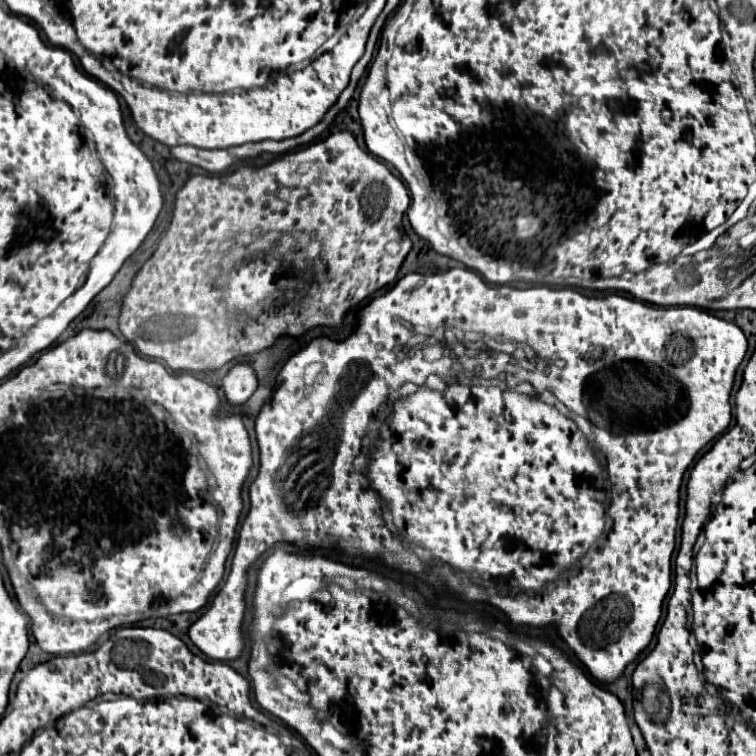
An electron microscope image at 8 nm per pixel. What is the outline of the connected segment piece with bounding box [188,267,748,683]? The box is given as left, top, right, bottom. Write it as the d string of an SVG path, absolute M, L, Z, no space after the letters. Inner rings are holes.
M462 267L448 269L444 273L434 273L434 275L408 273L394 287L386 289L384 293L374 297L366 307L362 307L358 311L358 323L356 323L356 327L352 329L352 333L346 339L334 341L334 339L322 335L322 337L316 337L302 351L292 355L286 361L286 365L280 369L280 373L278 373L272 397L262 405L262 409L260 409L260 413L256 417L256 433L258 433L258 445L260 445L260 471L258 471L258 477L254 479L254 483L250 485L250 513L244 519L244 525L240 529L238 545L236 545L236 551L234 551L234 557L232 557L232 571L230 571L224 587L212 599L208 611L190 627L188 635L194 641L194 645L202 653L206 653L210 659L214 659L214 653L216 653L218 661L234 661L234 659L238 659L242 655L244 645L246 645L246 635L242 631L242 619L246 615L246 601L244 601L244 595L246 595L246 573L268 549L272 549L280 541L286 541L286 543L294 543L296 547L308 549L308 551L334 547L334 549L346 553L348 557L364 557L364 559L376 561L380 565L386 565L386 567L390 567L394 571L402 571L402 573L419 571L423 573L422 576L431 585L446 591L446 594L443 595L444 597L448 596L447 593L452 593L463 601L488 602L500 609L502 613L506 613L506 617L510 619L512 625L552 627L558 633L558 637L570 647L574 657L588 669L588 673L596 681L612 683L612 681L620 679L624 675L624 669L640 657L640 653L650 645L650 641L654 637L656 623L658 623L658 619L662 615L662 601L664 601L664 597L666 597L666 593L670 589L670 559L672 559L672 551L674 551L676 505L678 505L678 495L680 495L678 493L680 491L680 483L682 483L684 471L694 461L696 453L704 445L708 445L714 437L724 433L726 427L730 425L730 419L732 419L730 391L732 391L736 369L738 369L738 365L742 363L742 359L746 355L748 341L746 341L746 335L742 333L742 329L736 323L718 319L715 315L706 313L706 311L702 311L702 309L697 307L656 307L656 305L650 305L650 303L642 303L642 301L618 295L618 293L610 293L610 295L604 295L604 297L586 297L586 295L582 295L576 289L570 289L570 287L554 289L556 286L572 285L572 280L573 277L568 277L568 279L552 277L553 287L540 285L540 287L518 289L521 281L516 281L516 279L510 281L510 283L504 283L511 285L492 285L490 281L482 279L480 275L476 275L474 271L462 269ZM452 327L458 327L462 331L486 333L486 335L490 335L492 339L496 339L500 343L504 343L504 341L526 343L526 345L520 345L520 350L516 350L520 353L522 361L516 359L516 363L510 363L510 369L514 369L516 365L522 365L524 361L528 363L528 345L532 347L532 351L540 359L544 359L548 363L564 361L564 365L558 367L558 383L554 383L556 385L556 397L574 415L580 415L580 417L588 419L592 423L594 431L606 431L608 437L598 437L596 441L600 443L600 449L606 455L608 467L606 467L606 461L600 459L598 453L590 447L588 437L578 429L578 425L570 417L562 415L554 405L544 403L538 395L518 393L514 389L498 387L498 385L488 385L488 387L484 387L484 385L462 385L462 383L458 383L459 374L453 370L453 364L456 362L456 359L453 358L455 356L451 351L445 353L441 344L427 346L421 355L417 355L412 349L406 348L410 337L416 335L416 333L432 337L432 335L438 333L438 329L452 329ZM430 374L442 377L450 385L446 385L444 391L434 391L434 389L428 389L428 387L420 387L412 395L404 395L404 397L394 399L390 403L390 409L380 419L382 421L380 435L374 441L370 441L368 451L366 451L368 463L362 469L362 477L368 483L362 483L362 479L358 483L350 483L352 461L354 461L356 453L360 453L360 449L362 449L362 437L366 433L371 432L370 426L374 420L376 421L377 415L389 407L389 395L391 393L389 390L398 390L406 382L422 386ZM605 468L608 471L608 475L610 475L610 481L614 483L612 505L610 497L611 483L606 477ZM374 491L384 501L384 507L392 513L392 523L394 523L394 527L396 527L400 537L394 537L392 531L388 531L388 527L384 525L382 513L380 513L382 503L374 495ZM608 507L610 507L610 519L614 519L614 525L612 525L612 529L606 535L606 545L598 547L598 539L606 533L606 519L608 519L606 509ZM402 537L404 539L416 539L418 547L430 549L430 557L434 561L438 561L430 569L430 573L419 570L419 561L416 558L418 556L415 549L405 543ZM448 567L452 567L460 575L470 575L478 584L471 579L466 579L466 577L454 575L454 571L450 571ZM492 587L498 587L502 591L502 595L493 591Z

